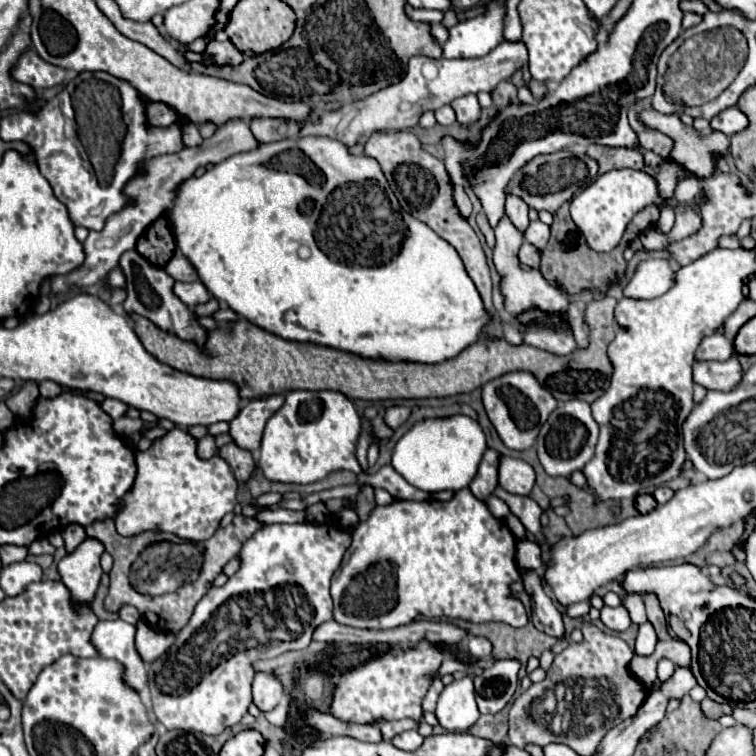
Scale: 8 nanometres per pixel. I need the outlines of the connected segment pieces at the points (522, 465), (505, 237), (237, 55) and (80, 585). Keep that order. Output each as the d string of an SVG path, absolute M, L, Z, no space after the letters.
M501 455L499 457L499 485L515 495L529 495L535 485L535 471L529 463Z
M503 217L501 223L495 227L495 237L497 237L497 245L493 249L493 263L499 273L499 289L501 295L505 297L505 309L511 315L511 319L517 321L519 315L527 311L527 307L539 307L539 311L567 311L569 295L563 295L559 289L547 283L539 271L521 269L517 253L523 243L523 235L513 227L513 223L507 217Z
M209 41L205 53L195 53L188 50L184 57L190 62L201 61L201 63L217 63L217 65L239 65L243 61L241 51L231 41Z
M87 537L79 545L79 551L73 551L71 555L59 561L61 581L69 587L77 603L93 601L93 595L99 587L99 579L103 573L99 565L99 557L103 551L105 551L105 545L99 539Z

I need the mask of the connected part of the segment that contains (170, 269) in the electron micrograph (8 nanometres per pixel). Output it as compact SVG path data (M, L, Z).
M175 251L171 261L165 265L165 271L175 279L175 281L197 281L197 273L193 265L183 257L181 251Z

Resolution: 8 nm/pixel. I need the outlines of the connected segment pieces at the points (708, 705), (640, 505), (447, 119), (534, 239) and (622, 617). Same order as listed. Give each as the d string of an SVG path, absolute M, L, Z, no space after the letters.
M703 699L701 701L701 713L705 717L709 717L709 719L719 719L721 715L731 715L731 711L733 709L729 705L719 705L719 703L711 701L711 699Z
M639 495L635 499L635 507L637 507L639 513L649 513L651 509L657 507L657 501L653 499L653 495Z
M447 105L447 107L437 109L437 111L435 111L435 117L437 117L437 123L441 123L441 125L451 125L451 123L455 121L455 111L453 111L451 105Z
M531 221L529 229L525 231L525 239L529 243L533 243L537 249L543 249L547 245L547 239L549 239L549 227L541 221Z
M623 605L619 607L603 607L601 609L601 621L611 631L625 631L631 625L631 619Z

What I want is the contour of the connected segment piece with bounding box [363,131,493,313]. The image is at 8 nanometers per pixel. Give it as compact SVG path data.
M377 131L377 133L373 133L369 137L369 141L365 143L363 155L377 159L377 163L383 169L383 175L387 177L395 197L399 199L399 205L403 207L403 211L407 211L415 219L427 223L441 239L445 239L449 245L455 247L455 251L463 259L467 275L475 283L475 287L483 299L483 305L487 307L487 313L493 313L491 277L489 277L487 259L485 259L485 253L481 249L481 243L479 243L475 231L471 229L467 219L459 215L459 211L453 203L453 195L451 195L453 185L451 185L451 179L443 167L443 161L425 153L421 149L419 139L409 131L397 131L397 133Z

